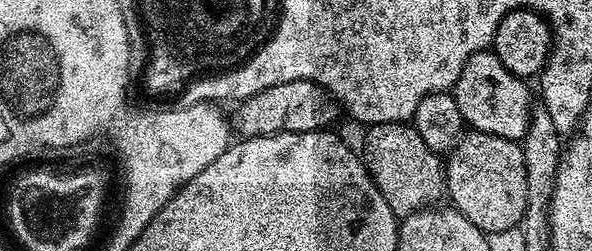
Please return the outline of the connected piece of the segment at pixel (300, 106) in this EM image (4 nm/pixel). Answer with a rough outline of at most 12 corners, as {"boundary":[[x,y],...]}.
{"boundary":[[311,80],[280,82],[241,101],[243,140],[320,132],[340,113]]}

